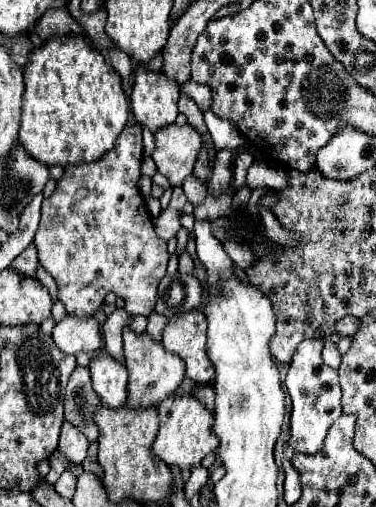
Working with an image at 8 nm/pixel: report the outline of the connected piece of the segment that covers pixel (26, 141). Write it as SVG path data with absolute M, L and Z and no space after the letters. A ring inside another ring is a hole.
M82 34L54 36L34 50L24 66L24 102L20 142L26 152L48 166L66 166L102 158L128 120L122 80Z

